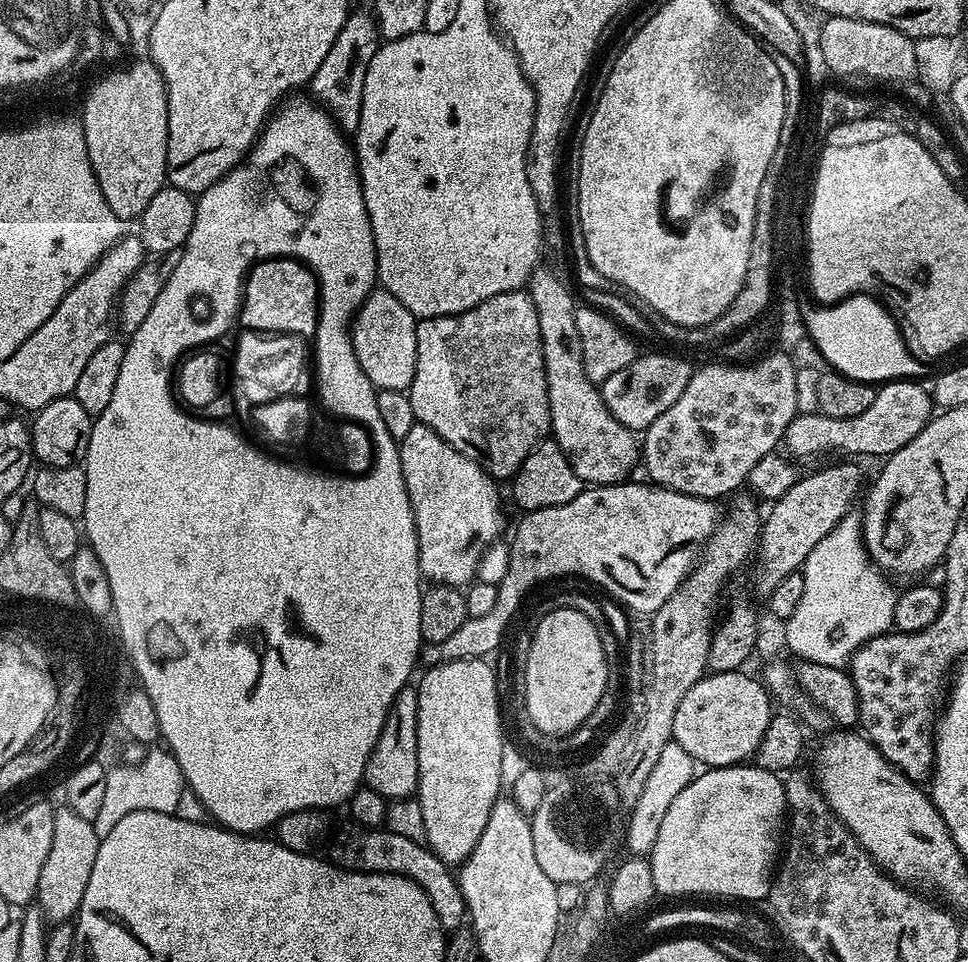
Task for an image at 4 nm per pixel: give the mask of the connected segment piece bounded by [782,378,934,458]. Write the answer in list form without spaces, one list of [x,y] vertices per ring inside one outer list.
[[[898,379],[881,383],[876,388],[874,402],[862,414],[854,414],[854,418],[830,418],[819,410],[814,413],[797,414],[784,432],[783,447],[788,447],[787,455],[820,456],[833,448],[836,452],[845,452],[845,457],[893,456],[910,438],[914,438],[928,425],[934,415],[932,393],[915,379]]]

